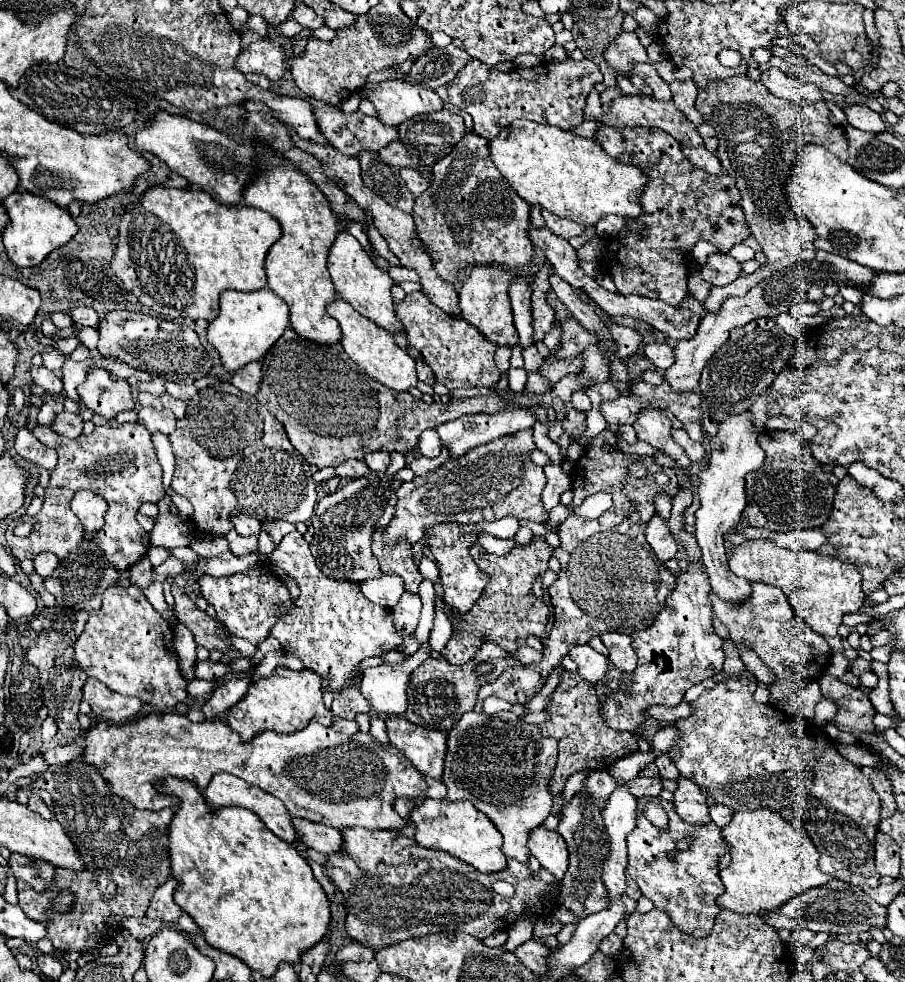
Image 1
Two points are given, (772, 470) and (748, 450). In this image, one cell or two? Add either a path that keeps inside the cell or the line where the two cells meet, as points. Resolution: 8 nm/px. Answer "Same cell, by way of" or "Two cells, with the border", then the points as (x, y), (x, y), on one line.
Two cells, with the border (742, 517), (743, 511), (747, 506), (745, 477), (750, 472), (759, 470), (765, 462), (765, 451), (763, 451), (758, 442), (760, 433)

